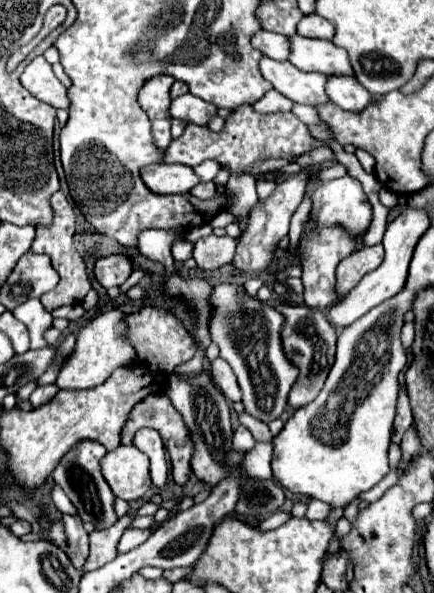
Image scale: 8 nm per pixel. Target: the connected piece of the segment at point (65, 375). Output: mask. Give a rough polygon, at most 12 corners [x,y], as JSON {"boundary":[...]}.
{"boundary":[[125,311],[79,331],[61,389],[91,389],[137,363]]}

